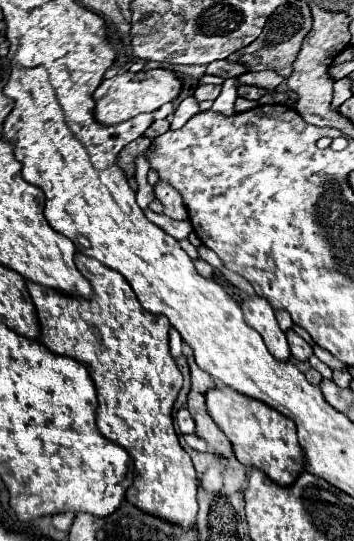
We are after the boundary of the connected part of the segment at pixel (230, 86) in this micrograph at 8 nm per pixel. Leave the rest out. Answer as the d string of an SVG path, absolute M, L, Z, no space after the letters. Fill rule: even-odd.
M237 78L225 80L223 92L213 102L213 110L215 112L221 112L221 114L233 114L235 112L233 106L235 106L235 100L237 100L237 88L239 88L239 80Z

